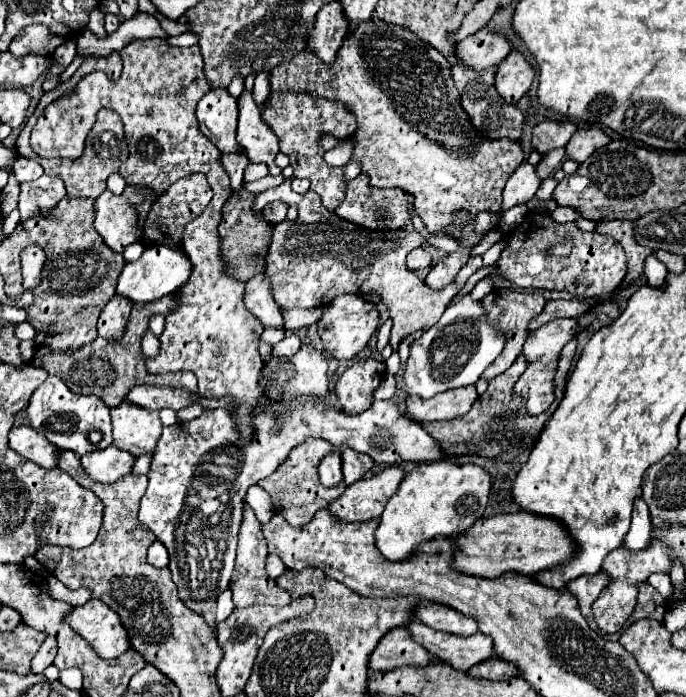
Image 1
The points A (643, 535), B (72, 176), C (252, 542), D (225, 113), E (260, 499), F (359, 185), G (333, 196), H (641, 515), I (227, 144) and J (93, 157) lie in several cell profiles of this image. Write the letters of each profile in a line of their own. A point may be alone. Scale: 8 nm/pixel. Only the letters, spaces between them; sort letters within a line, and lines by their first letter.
A H
B J
C
D I
E
F
G

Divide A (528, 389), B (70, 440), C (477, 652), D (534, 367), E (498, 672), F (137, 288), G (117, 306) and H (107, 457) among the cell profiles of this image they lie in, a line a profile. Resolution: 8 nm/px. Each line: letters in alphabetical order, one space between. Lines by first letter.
A D
B
C
E
F
G
H

